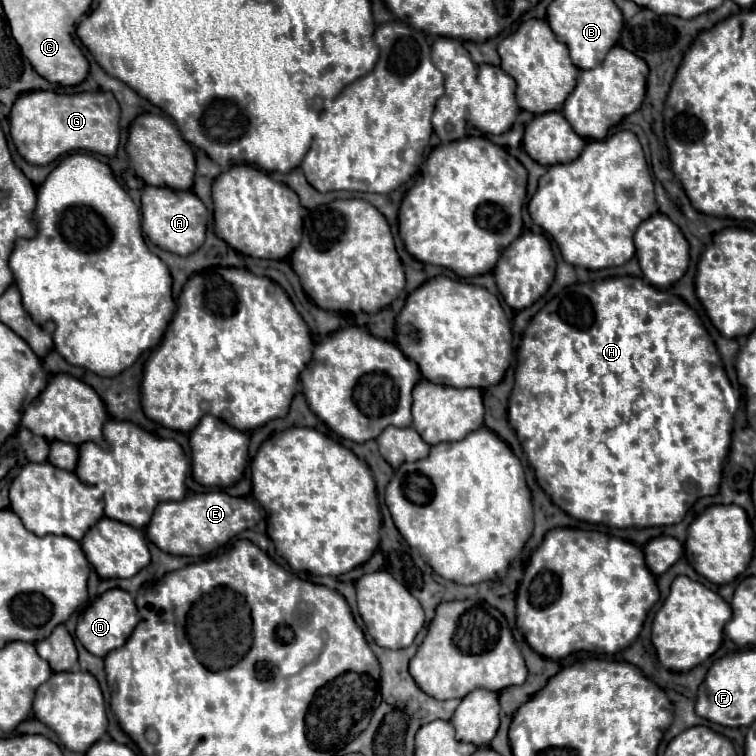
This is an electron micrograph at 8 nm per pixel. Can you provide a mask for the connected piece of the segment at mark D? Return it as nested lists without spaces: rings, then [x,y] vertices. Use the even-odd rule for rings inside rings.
[[[108,589],[92,605],[88,605],[86,611],[80,613],[76,637],[92,655],[104,657],[106,653],[120,647],[130,637],[136,623],[138,623],[138,613],[136,613],[136,605],[134,605],[132,595],[124,589]]]

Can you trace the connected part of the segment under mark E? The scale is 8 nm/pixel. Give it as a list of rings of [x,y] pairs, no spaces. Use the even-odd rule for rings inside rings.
[[[224,491],[190,493],[182,501],[162,501],[154,509],[148,523],[146,537],[166,553],[172,555],[206,555],[244,529],[252,529],[262,517],[260,507],[248,497],[232,497]]]

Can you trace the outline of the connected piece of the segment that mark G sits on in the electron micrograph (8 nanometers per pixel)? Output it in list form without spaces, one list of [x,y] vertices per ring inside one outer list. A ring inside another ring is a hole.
[[[30,91],[20,95],[10,113],[10,135],[18,153],[34,165],[48,165],[70,151],[116,155],[120,107],[110,91],[84,91],[74,95],[54,91]]]

